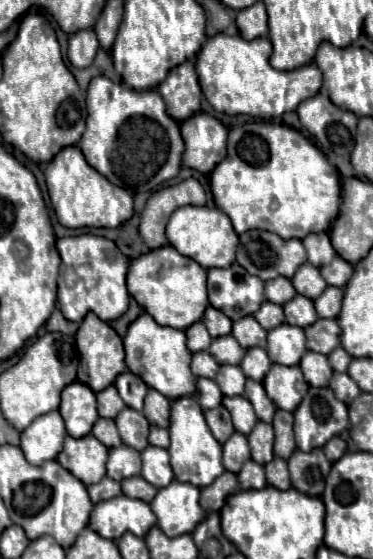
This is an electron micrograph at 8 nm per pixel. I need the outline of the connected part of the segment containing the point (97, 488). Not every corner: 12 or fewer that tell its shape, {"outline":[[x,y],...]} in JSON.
{"outline":[[109,476],[89,486],[91,502],[121,496],[121,484]]}

